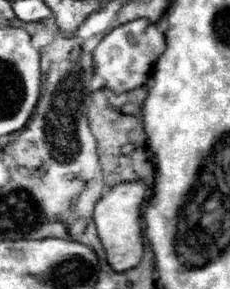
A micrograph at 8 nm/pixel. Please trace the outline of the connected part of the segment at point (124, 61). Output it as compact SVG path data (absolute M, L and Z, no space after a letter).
M134 19L130 23L112 29L96 47L94 51L96 75L102 75L106 79L108 89L116 93L126 93L148 81L154 61L158 61L162 49L166 49L166 37L162 31L158 35L158 25L150 23L148 19Z

